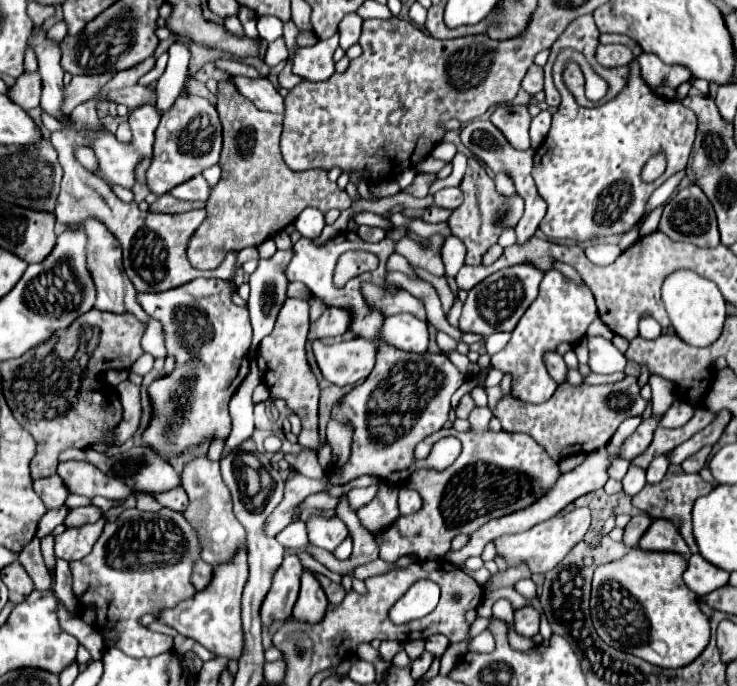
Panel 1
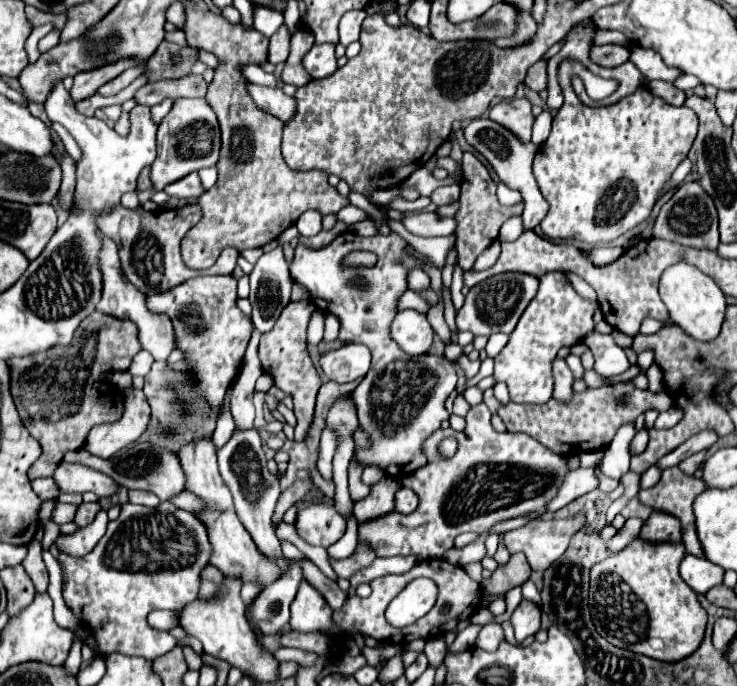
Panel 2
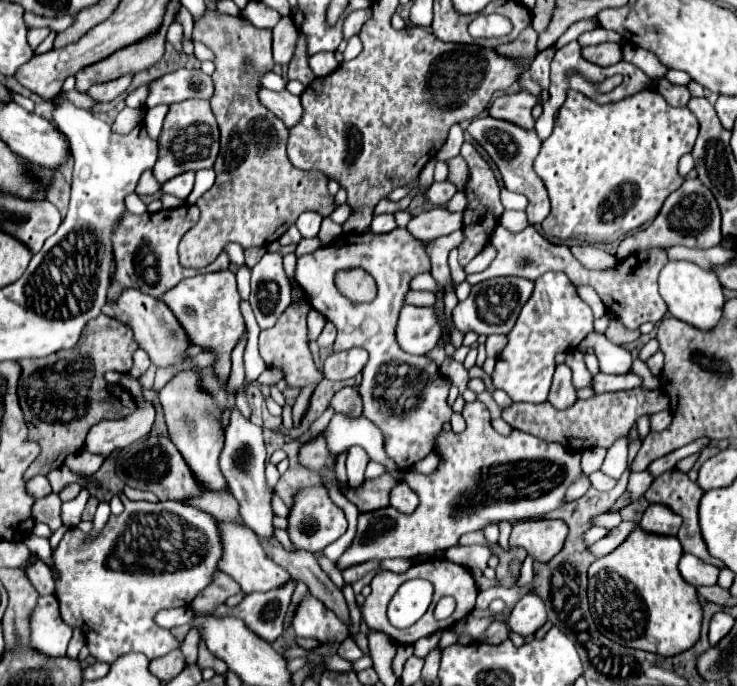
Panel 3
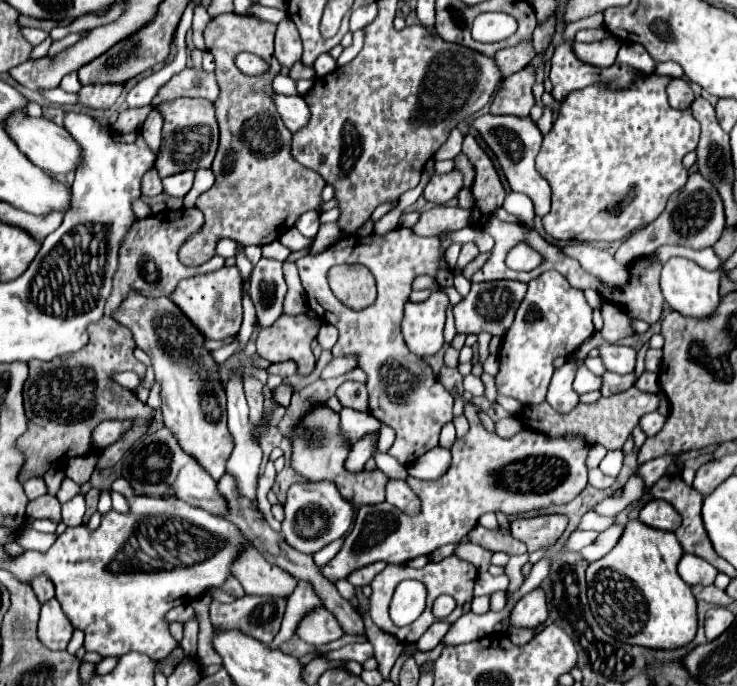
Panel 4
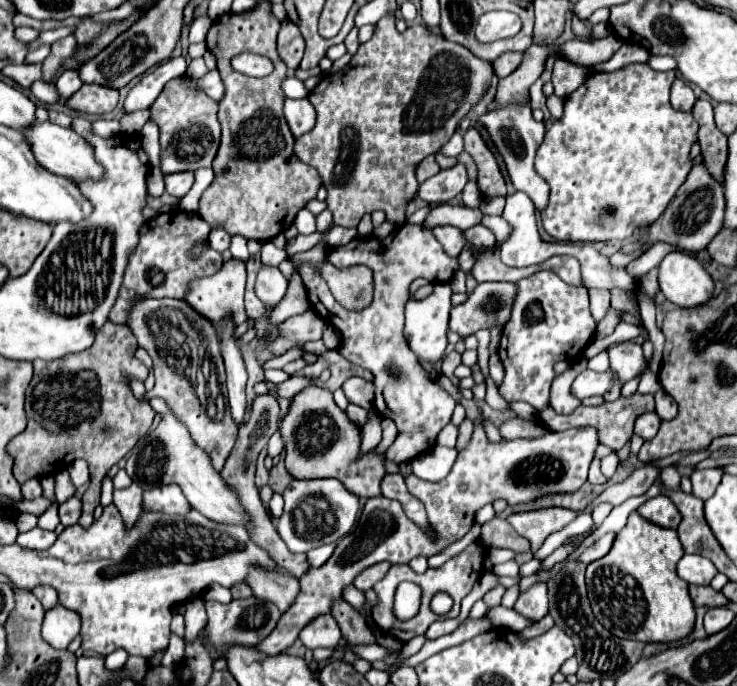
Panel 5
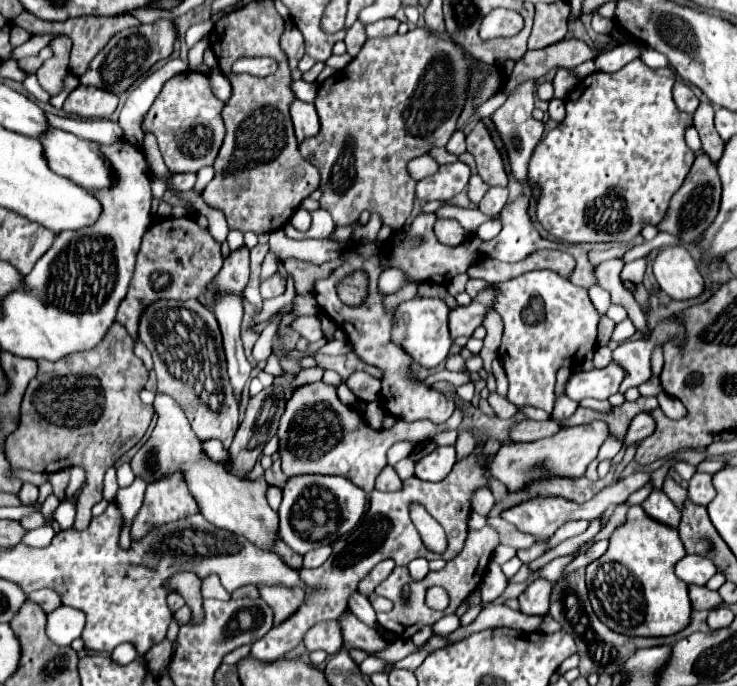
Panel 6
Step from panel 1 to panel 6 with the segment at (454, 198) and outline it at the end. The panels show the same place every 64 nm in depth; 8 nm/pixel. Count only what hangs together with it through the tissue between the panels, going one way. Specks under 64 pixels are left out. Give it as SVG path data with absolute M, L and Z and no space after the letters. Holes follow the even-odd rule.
M452 162L452 164L442 164L436 174L420 180L416 184L416 198L420 200L452 200L456 194L460 194L472 172L470 166L464 162Z

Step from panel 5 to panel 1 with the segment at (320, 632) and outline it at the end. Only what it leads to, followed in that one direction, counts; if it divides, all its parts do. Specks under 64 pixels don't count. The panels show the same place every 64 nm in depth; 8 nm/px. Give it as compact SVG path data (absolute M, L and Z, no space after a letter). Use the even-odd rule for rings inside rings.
M304 570L300 596L294 604L292 618L302 624L318 624L326 616L326 608L328 608L328 600L324 590L320 588L314 574L310 570Z

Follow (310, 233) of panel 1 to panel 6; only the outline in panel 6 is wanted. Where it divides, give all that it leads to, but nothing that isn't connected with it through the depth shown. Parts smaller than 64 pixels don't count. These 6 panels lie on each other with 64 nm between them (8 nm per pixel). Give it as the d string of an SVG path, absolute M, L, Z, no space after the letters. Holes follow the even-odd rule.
M298 208L296 212L294 212L294 216L290 218L290 224L296 228L296 230L300 230L300 232L306 232L308 228L310 228L310 214L306 212L306 210L302 210L302 208Z

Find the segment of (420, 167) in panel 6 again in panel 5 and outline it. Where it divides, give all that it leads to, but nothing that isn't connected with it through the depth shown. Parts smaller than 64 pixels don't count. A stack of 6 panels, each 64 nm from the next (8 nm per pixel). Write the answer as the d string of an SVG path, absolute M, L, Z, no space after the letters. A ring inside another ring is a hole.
M428 156L428 158L424 158L424 160L416 166L416 180L418 180L418 182L422 182L424 178L434 176L438 170L440 170L440 166L436 164L434 156Z

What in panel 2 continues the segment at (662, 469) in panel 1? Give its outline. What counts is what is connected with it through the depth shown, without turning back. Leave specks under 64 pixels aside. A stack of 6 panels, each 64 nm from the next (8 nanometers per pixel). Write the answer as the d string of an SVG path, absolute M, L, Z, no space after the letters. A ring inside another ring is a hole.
M652 466L652 468L648 468L644 474L640 474L640 488L644 490L644 488L650 488L650 486L654 486L656 482L658 482L658 478L660 478L660 470L658 470L658 466Z

